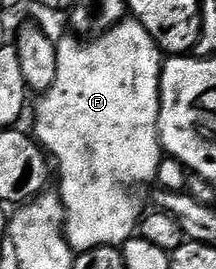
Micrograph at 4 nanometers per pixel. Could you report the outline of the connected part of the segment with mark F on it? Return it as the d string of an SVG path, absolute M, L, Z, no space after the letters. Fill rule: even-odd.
M133 17L124 18L123 22L117 24L113 29L109 29L103 35L96 35L84 41L79 37L70 37L71 39L59 39L57 46L57 77L48 91L42 92L39 104L35 107L35 131L34 138L40 147L52 160L59 162L59 187L57 194L63 201L63 232L67 235L67 244L71 246L72 251L82 253L89 249L98 247L118 247L122 248L128 239L136 234L137 228L141 222L141 210L135 204L135 199L131 196L131 187L138 183L151 183L155 179L155 174L159 171L159 166L165 160L163 142L159 139L159 110L161 109L161 73L165 56L160 51L159 46L153 41L153 37Z

